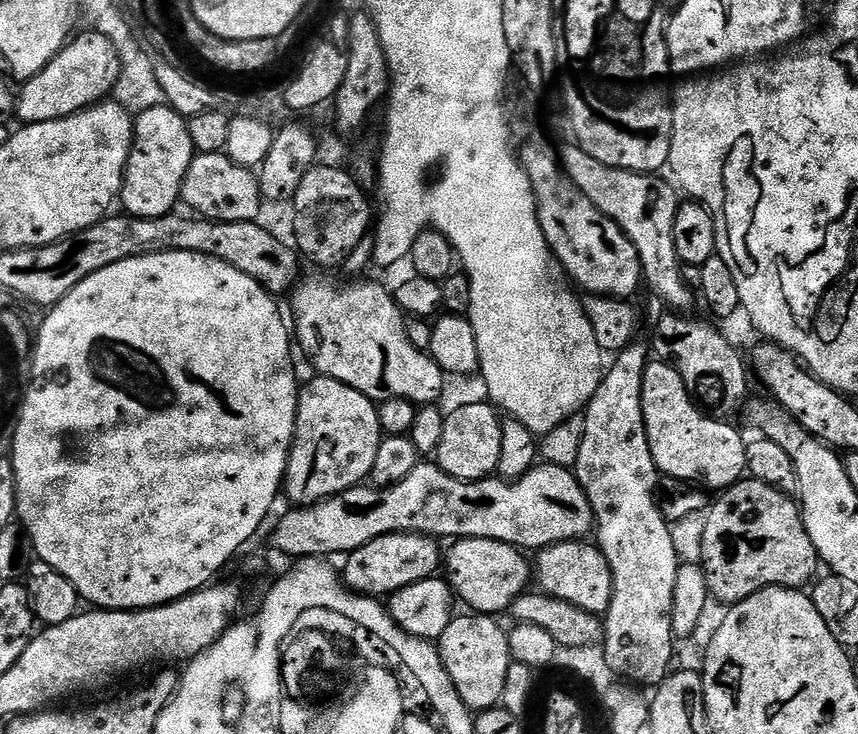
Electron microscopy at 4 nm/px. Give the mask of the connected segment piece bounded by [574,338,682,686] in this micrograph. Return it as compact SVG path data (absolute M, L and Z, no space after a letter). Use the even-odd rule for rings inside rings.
M637 338L627 345L623 351L617 353L617 356L613 359L614 364L609 365L609 368L605 371L603 377L601 377L598 390L592 395L591 402L585 409L582 422L582 433L580 440L580 448L576 453L576 464L574 463L574 471L576 476L580 480L580 484L587 491L587 496L591 500L591 506L593 510L594 526L596 529L597 547L607 558L608 563L612 570L613 579L613 595L609 601L606 612L608 614L604 616L605 634L602 641L602 651L607 658L607 665L610 666L616 674L623 679L632 681L637 680L640 684L652 684L651 686L658 686L661 681L665 679L671 668L673 667L672 658L674 656L674 646L676 646L676 639L673 634L673 598L675 586L677 586L677 572L682 566L680 560L680 554L676 550L673 542L673 534L671 523L665 518L663 507L661 506L658 493L660 490L660 471L656 467L656 460L653 458L651 440L648 439L648 427L647 420L644 416L644 378L645 370L650 363L650 348L644 338Z

